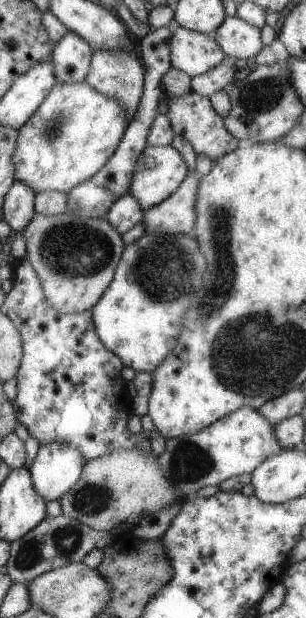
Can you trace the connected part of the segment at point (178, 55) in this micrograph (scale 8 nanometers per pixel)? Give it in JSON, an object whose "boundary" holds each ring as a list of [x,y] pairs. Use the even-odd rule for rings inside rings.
{"boundary":[[[174,19],[169,23],[168,28],[171,31],[168,44],[171,67],[186,72],[190,77],[196,77],[197,75],[206,73],[226,58],[212,35],[190,31],[179,26]]]}

